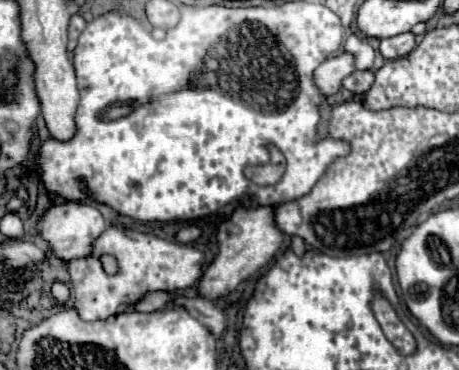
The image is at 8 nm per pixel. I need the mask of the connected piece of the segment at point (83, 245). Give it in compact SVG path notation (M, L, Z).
M55 204L51 206L45 216L39 222L39 234L49 242L51 252L59 256L61 260L75 260L75 258L89 258L93 254L93 242L103 234L105 230L105 220L99 214L97 208L85 206L85 204Z

